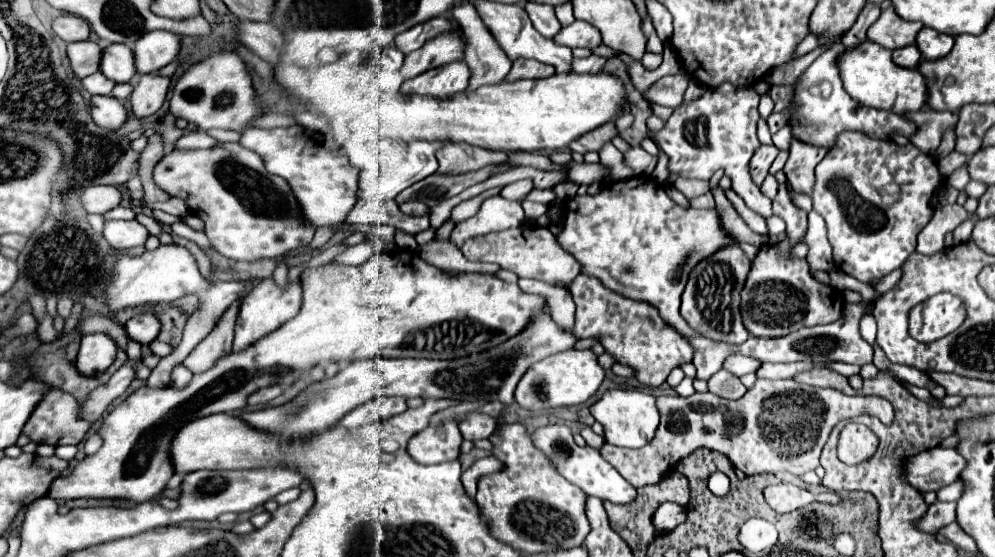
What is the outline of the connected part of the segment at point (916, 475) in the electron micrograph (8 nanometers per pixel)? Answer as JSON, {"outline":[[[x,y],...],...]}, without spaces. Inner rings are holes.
{"outline":[[[930,448],[916,456],[910,456],[902,464],[902,474],[906,482],[918,492],[934,490],[958,480],[964,470],[964,458],[954,448]]]}

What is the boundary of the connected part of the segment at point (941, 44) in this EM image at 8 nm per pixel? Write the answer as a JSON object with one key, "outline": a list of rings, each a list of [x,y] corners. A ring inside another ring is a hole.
{"outline":[[[922,28],[916,36],[916,46],[924,58],[936,60],[946,56],[952,50],[954,38],[942,32],[932,32],[932,28]]]}

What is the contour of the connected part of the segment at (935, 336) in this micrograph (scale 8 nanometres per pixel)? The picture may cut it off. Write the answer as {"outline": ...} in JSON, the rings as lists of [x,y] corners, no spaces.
{"outline":[[[940,292],[912,308],[908,318],[910,336],[918,342],[934,342],[960,328],[964,318],[964,300],[950,292]]]}

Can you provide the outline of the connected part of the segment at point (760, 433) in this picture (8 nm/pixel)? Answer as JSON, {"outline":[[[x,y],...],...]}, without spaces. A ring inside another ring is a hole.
{"outline":[[[758,378],[756,384],[738,400],[726,400],[726,398],[710,394],[710,392],[696,392],[688,398],[678,396],[678,394],[668,394],[668,396],[658,396],[656,406],[660,412],[660,426],[656,430],[656,436],[646,446],[632,450],[632,448],[620,448],[620,446],[612,446],[612,444],[604,442],[604,446],[600,450],[602,458],[606,462],[610,462],[636,488],[640,488],[644,484],[654,484],[668,470],[672,470],[680,462],[680,458],[688,456],[692,450],[702,448],[702,446],[718,450],[724,456],[728,456],[730,462],[734,464],[734,468],[742,470],[746,476],[750,476],[750,474],[778,474],[778,472],[790,472],[790,474],[802,476],[808,470],[816,470],[820,466],[822,446],[826,444],[830,430],[840,420],[854,418],[858,414],[872,414],[872,416],[878,416],[884,424],[892,422],[892,406],[888,404],[888,400],[846,396],[838,390],[806,386],[806,384],[800,384],[792,378],[788,378],[788,380]],[[788,428],[794,428],[798,432],[798,436],[786,434]]]}

